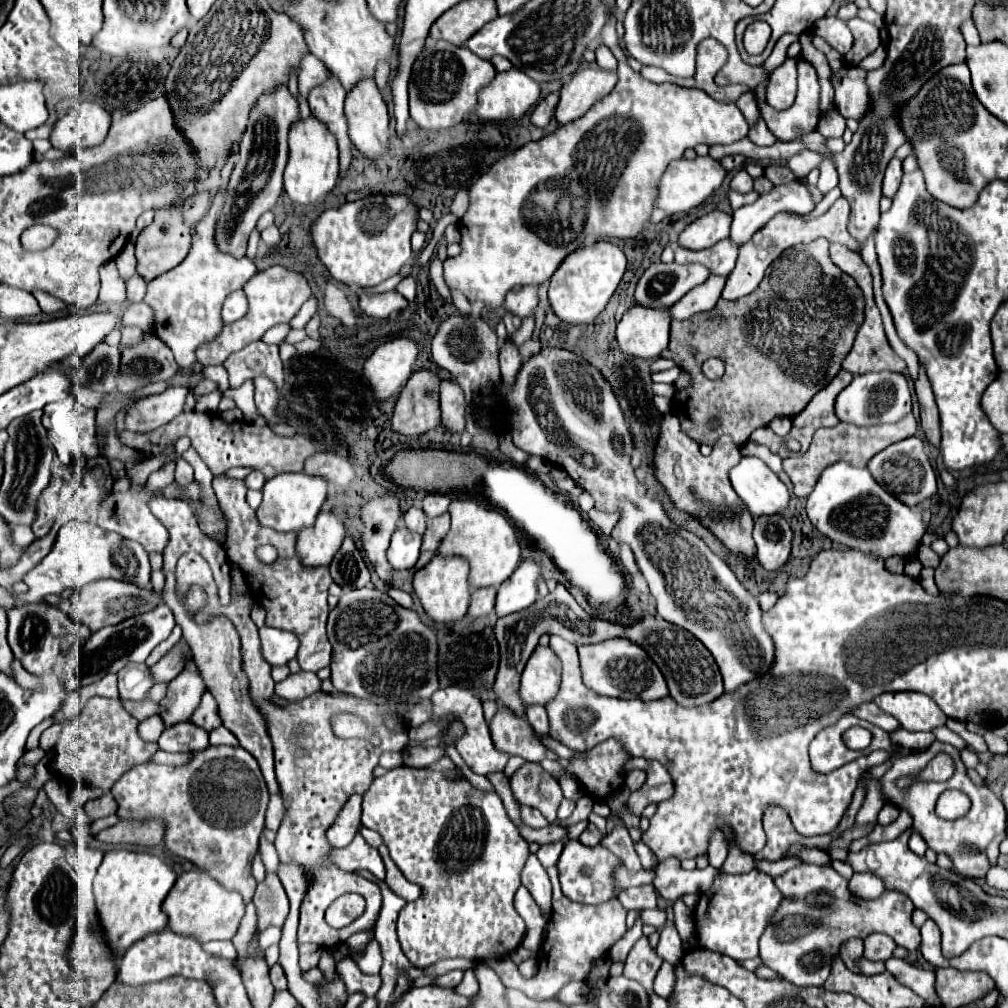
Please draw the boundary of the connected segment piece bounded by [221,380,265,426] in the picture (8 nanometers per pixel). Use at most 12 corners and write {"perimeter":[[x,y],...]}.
{"perimeter":[[253,380],[227,388],[221,396],[235,400],[245,422],[265,426],[253,402]]}

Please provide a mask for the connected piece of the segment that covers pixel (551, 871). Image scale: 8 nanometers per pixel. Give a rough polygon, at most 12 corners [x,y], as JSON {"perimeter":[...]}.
{"perimeter":[[547,868],[553,916],[523,978],[509,956],[491,956],[507,988],[535,1000],[585,980],[593,960],[627,932],[619,900],[577,904]]}

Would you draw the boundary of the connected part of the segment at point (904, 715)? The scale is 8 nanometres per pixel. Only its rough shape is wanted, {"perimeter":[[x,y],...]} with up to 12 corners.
{"perimeter":[[921,692],[873,700],[909,732],[945,726],[941,708]]}

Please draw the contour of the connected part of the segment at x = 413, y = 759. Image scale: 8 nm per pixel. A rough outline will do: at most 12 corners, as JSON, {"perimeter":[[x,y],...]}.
{"perimeter":[[443,746],[404,750],[403,763],[421,768],[445,755]]}

